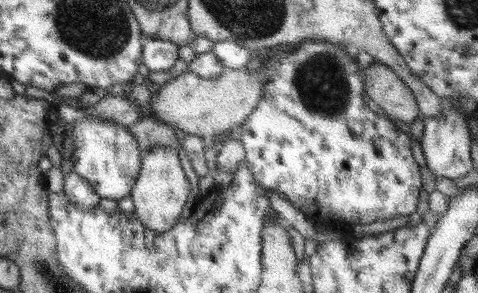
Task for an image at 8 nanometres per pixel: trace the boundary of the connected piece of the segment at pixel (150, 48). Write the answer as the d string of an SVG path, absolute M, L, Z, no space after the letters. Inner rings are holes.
M147 38L142 47L142 62L150 72L168 71L180 55L180 46L172 41Z

